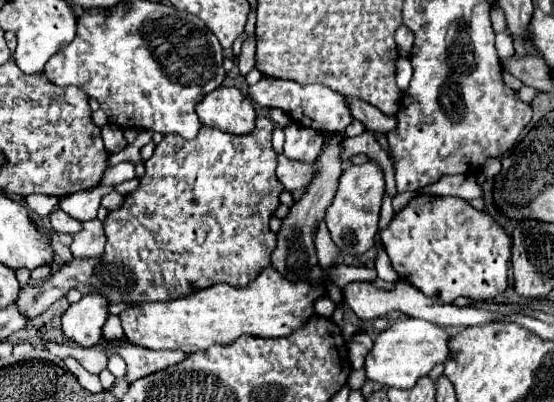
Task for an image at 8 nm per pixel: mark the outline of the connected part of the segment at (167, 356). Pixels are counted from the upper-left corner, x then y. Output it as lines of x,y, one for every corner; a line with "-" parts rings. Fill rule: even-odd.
135,345
121,347
117,349
117,353
127,363
127,375
125,375
127,383
135,383
137,379
153,375
155,371
167,369
185,359
185,353
181,351
151,351

